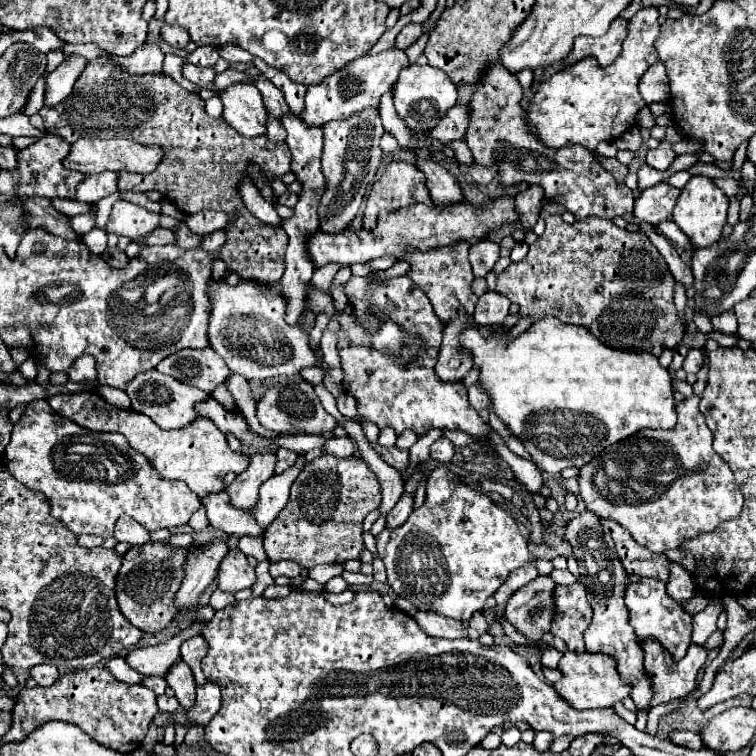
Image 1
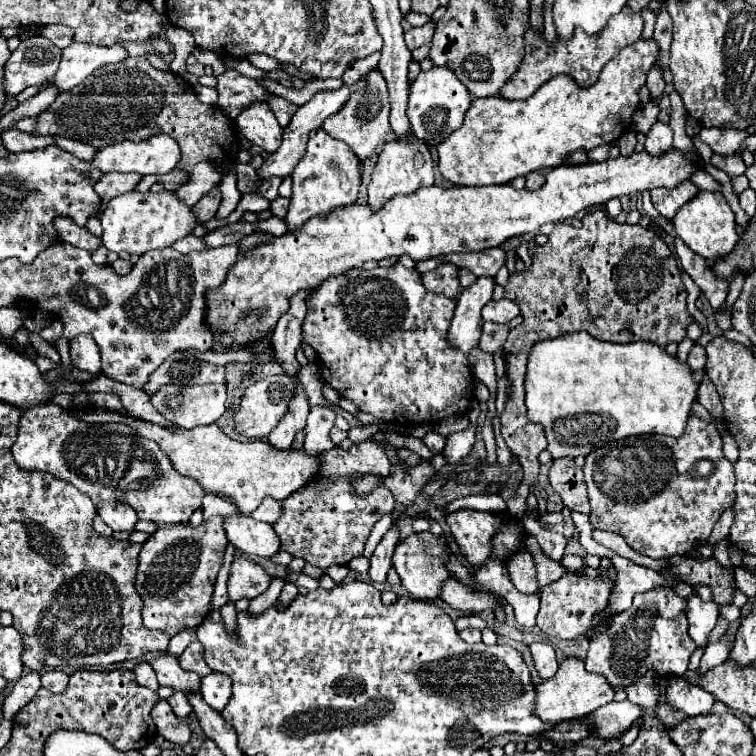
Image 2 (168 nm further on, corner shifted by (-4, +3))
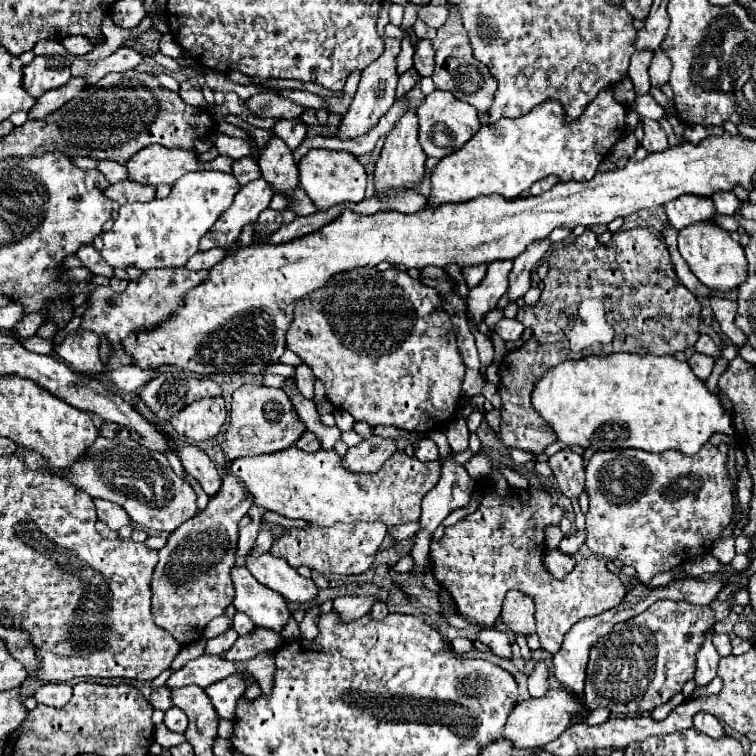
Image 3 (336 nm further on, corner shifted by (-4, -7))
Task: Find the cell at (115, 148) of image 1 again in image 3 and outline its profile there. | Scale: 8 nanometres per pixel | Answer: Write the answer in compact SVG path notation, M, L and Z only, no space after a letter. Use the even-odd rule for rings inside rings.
M150 144L136 152L128 162L128 180L140 182L140 184L174 184L178 178L182 178L186 172L194 170L220 170L220 172L232 172L232 158L228 156L216 156L212 162L198 164L196 154L190 150L180 148L164 148L160 144Z

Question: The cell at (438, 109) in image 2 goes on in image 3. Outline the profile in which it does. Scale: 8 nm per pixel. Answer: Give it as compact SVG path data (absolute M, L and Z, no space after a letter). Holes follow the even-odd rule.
M434 90L432 94L428 94L424 98L422 106L418 108L418 122L420 122L420 130L418 130L420 146L432 158L444 158L444 156L452 154L462 144L466 144L480 126L478 110L474 106L470 106L468 102L462 102L462 100L454 98L454 94L444 92L444 90Z

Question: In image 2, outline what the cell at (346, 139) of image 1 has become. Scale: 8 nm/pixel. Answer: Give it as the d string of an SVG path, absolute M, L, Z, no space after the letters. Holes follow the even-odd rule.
M374 70L374 72L368 72L366 86L360 88L358 92L354 92L350 96L350 100L342 106L340 112L336 112L334 116L328 116L328 120L324 122L322 128L332 138L338 138L338 140L346 142L354 150L358 160L364 164L364 160L368 160L368 158L372 158L376 154L376 148L384 142L384 136L390 130L388 112L390 112L390 102L388 102L386 80L384 80L380 70Z

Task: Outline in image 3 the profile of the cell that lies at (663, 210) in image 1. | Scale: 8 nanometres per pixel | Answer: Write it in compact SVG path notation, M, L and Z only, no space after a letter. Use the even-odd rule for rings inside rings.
M692 194L692 196L676 198L674 202L668 202L664 206L664 212L670 226L680 230L682 226L688 226L692 222L710 220L716 214L716 208L710 198L698 198L696 194Z

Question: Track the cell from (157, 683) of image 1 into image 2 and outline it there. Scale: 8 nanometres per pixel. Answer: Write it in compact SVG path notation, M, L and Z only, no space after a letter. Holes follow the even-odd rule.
M160 700L156 704L156 708L152 712L152 718L154 718L154 724L158 728L158 734L162 734L166 740L170 740L170 742L174 742L178 746L184 746L184 744L190 742L192 732L188 728L188 724L180 722L174 716L174 712L172 712L172 708L170 708L170 704L166 700Z

